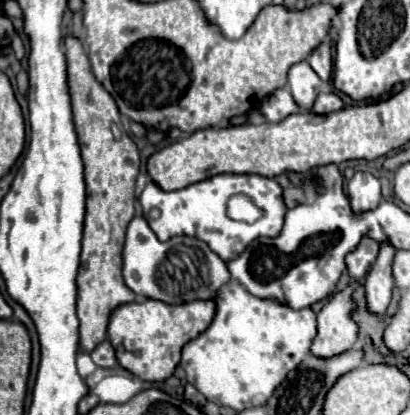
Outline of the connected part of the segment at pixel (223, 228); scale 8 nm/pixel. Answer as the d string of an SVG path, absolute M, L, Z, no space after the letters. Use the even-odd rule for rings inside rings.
M228 173L214 175L210 179L192 183L178 191L164 191L156 183L150 181L140 195L140 205L142 205L142 213L144 213L150 229L156 233L156 237L160 241L168 241L170 237L176 237L176 235L198 237L224 263L228 263L230 259L236 259L254 239L258 239L262 235L266 235L266 237L278 235L278 231L282 231L282 219L288 211L284 205L284 199L282 199L282 187L276 183L276 179L268 179L262 175L228 175ZM238 193L250 195L256 201L256 205L266 211L252 225L236 223L226 217L226 201L230 195L238 195ZM154 209L158 211L156 217L150 215L150 211L154 211Z

